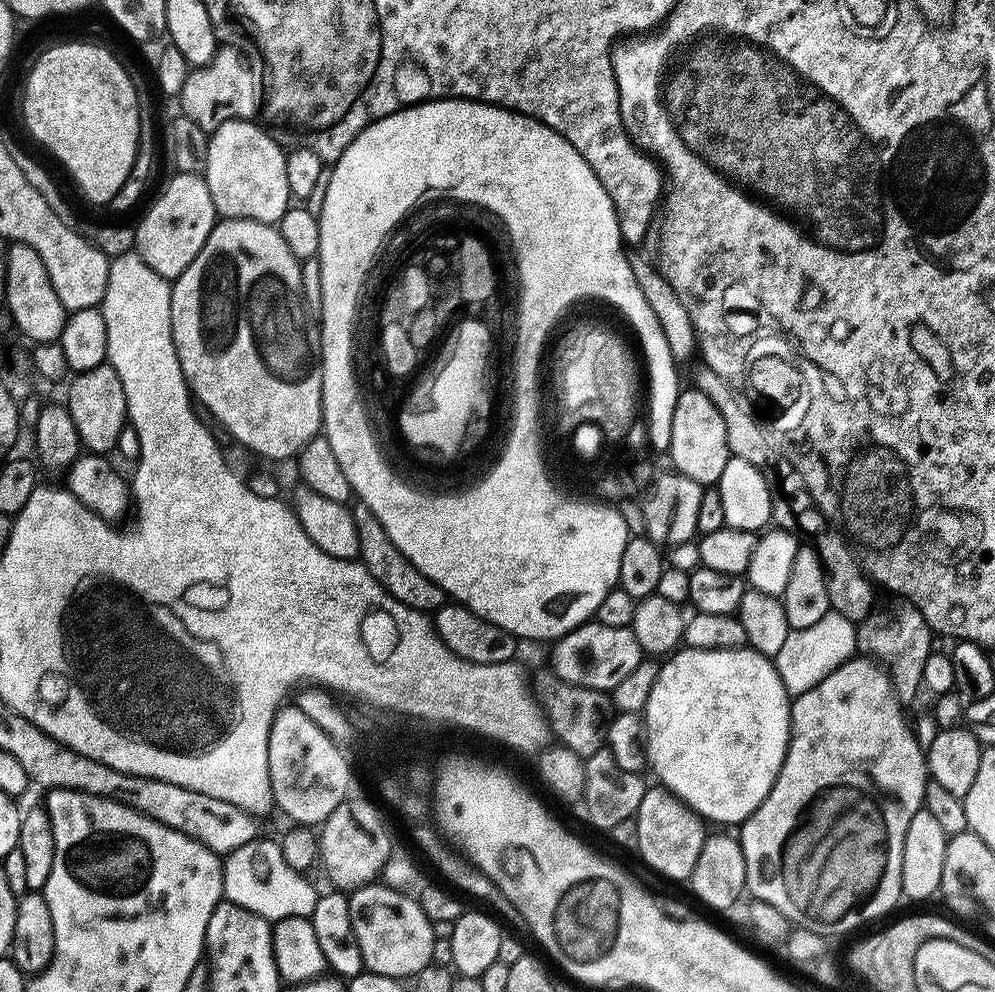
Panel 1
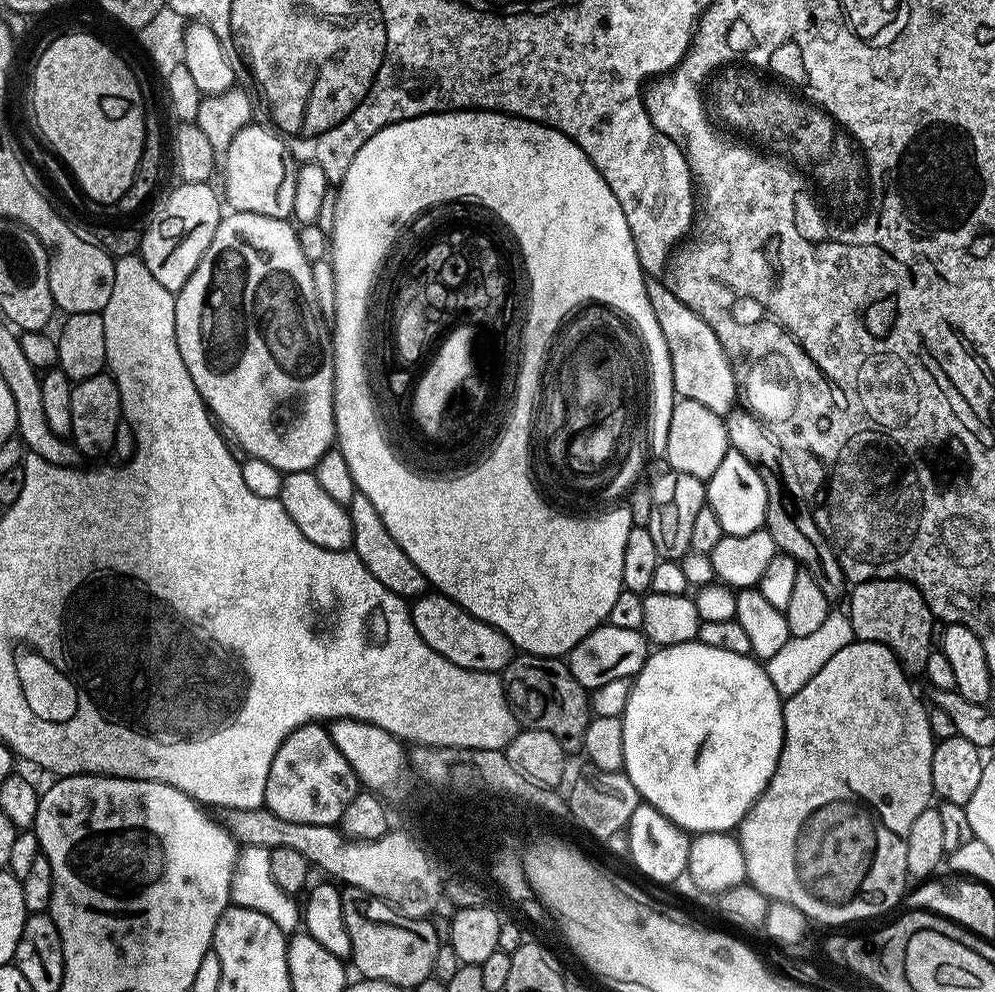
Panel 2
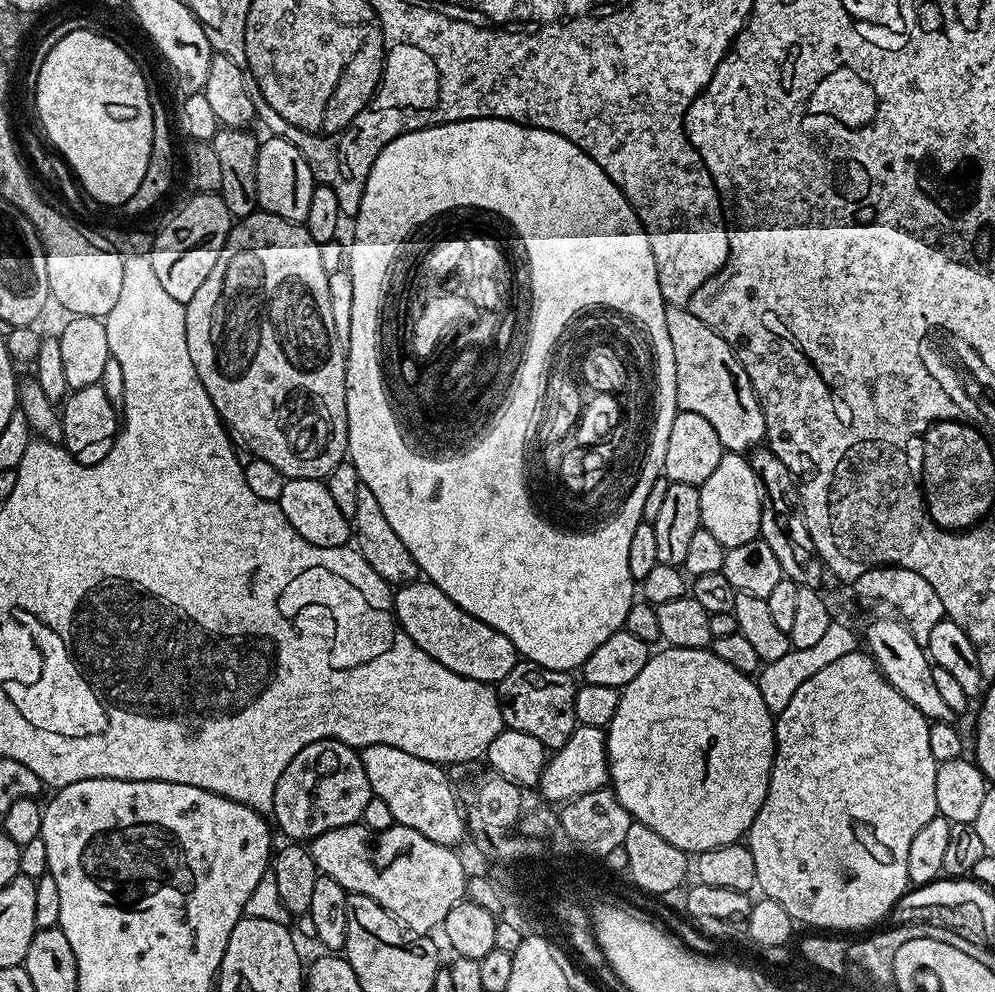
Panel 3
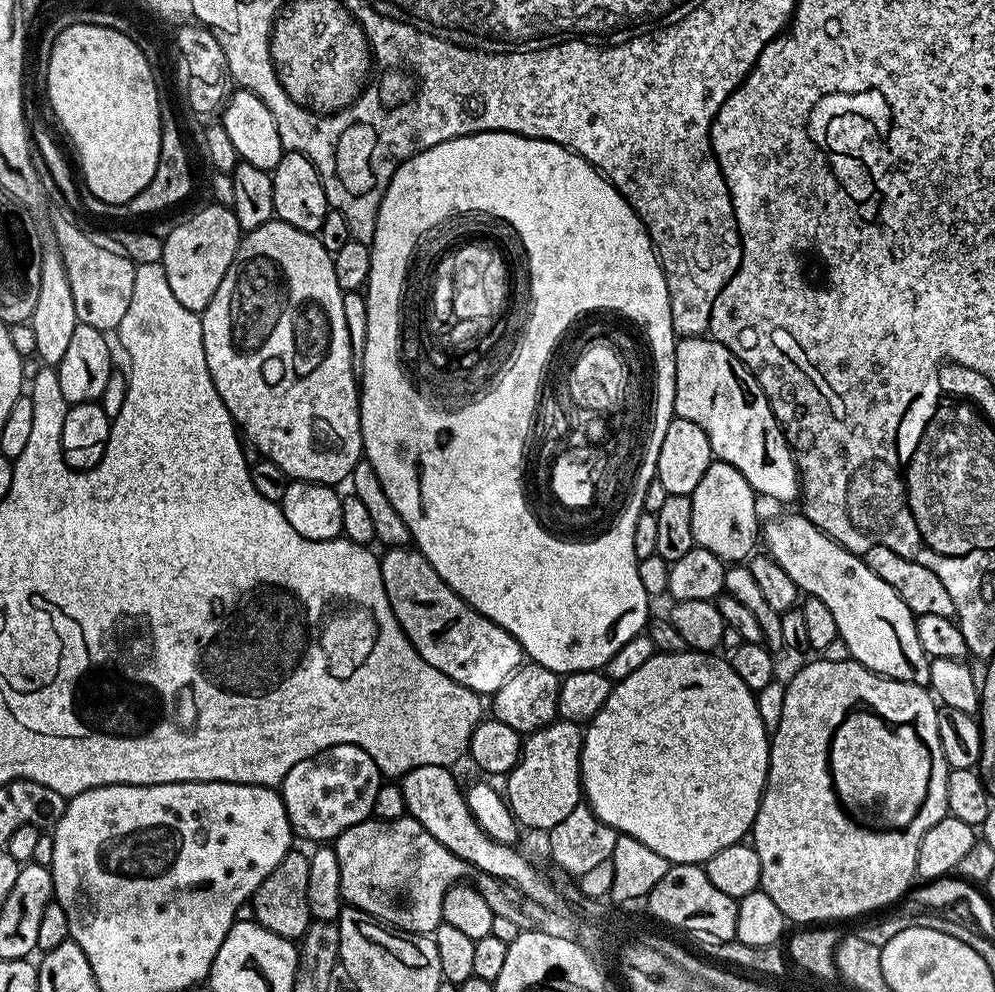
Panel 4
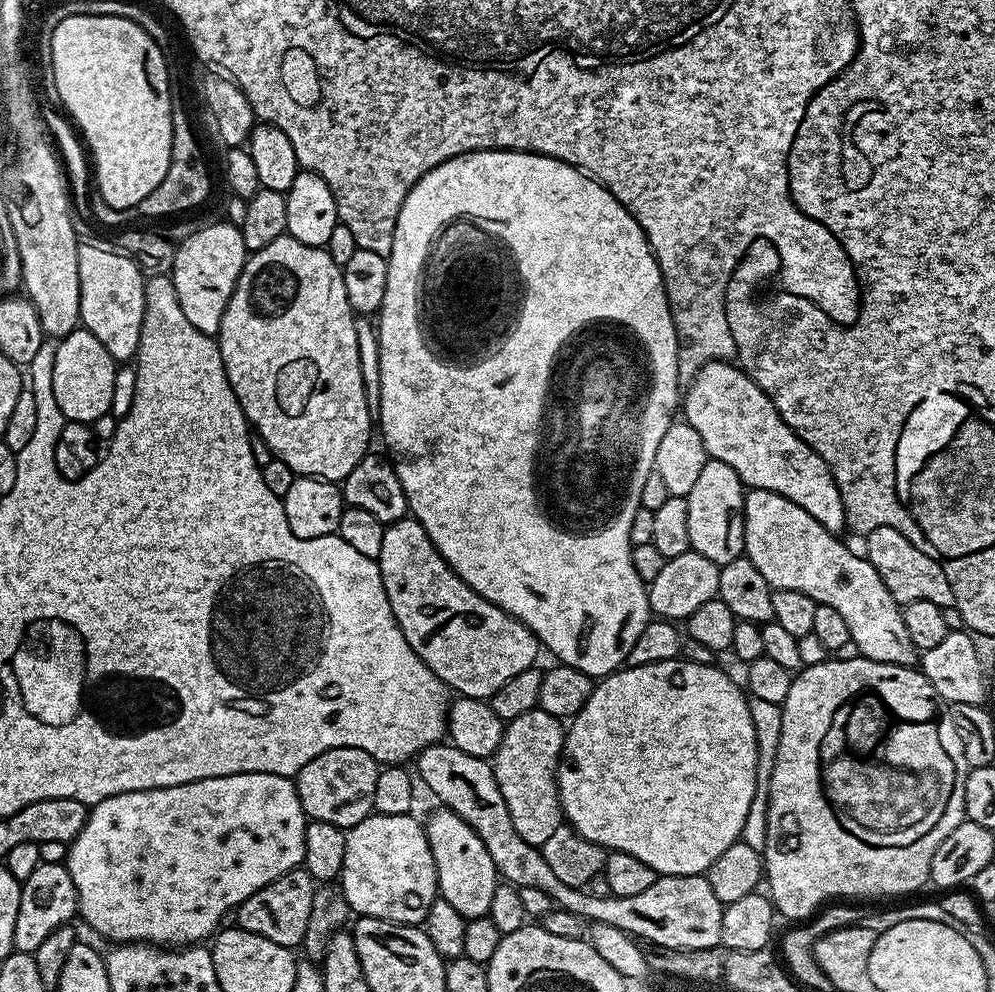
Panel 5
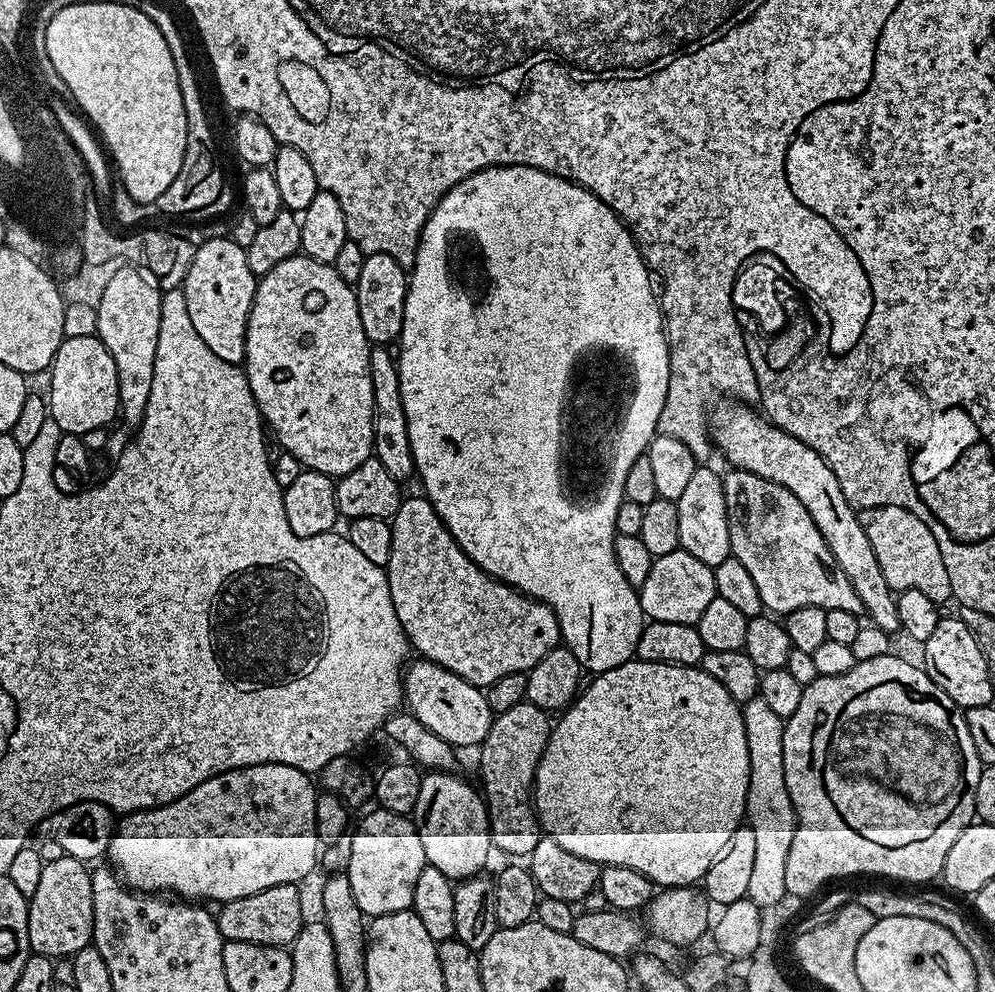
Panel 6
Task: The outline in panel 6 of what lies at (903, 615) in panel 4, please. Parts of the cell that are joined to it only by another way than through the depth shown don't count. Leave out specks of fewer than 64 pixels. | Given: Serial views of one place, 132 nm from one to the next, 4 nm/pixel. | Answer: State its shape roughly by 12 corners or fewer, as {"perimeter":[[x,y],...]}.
{"perimeter":[[741,468],[732,555],[769,613],[864,612],[814,518]]}

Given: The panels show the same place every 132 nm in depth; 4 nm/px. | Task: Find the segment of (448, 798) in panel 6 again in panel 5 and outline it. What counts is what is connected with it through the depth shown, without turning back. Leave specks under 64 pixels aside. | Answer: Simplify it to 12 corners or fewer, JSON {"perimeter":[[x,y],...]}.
{"perimeter":[[437,807],[424,824],[439,899],[488,915],[498,873],[482,838]]}

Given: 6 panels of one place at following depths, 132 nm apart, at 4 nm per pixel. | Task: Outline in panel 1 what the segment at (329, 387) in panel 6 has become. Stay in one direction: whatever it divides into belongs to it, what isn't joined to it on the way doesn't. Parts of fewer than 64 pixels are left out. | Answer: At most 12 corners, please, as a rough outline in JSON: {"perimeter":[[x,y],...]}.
{"perimeter":[[224,218],[171,285],[189,393],[249,453],[322,428],[279,227]]}

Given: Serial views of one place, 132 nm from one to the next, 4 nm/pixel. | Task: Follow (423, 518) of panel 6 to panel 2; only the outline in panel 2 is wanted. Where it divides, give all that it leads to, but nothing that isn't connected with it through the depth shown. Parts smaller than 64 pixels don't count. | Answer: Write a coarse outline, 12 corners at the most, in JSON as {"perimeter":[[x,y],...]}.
{"perimeter":[[449,596],[411,605],[435,652],[475,672],[503,673],[512,643]]}

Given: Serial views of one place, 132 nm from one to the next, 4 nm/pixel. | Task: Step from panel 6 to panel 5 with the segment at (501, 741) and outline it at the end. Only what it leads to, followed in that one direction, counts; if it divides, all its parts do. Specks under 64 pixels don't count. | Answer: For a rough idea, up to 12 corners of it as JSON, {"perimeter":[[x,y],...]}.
{"perimeter":[[561,717],[505,723],[490,760],[510,822],[543,846],[562,826]]}

